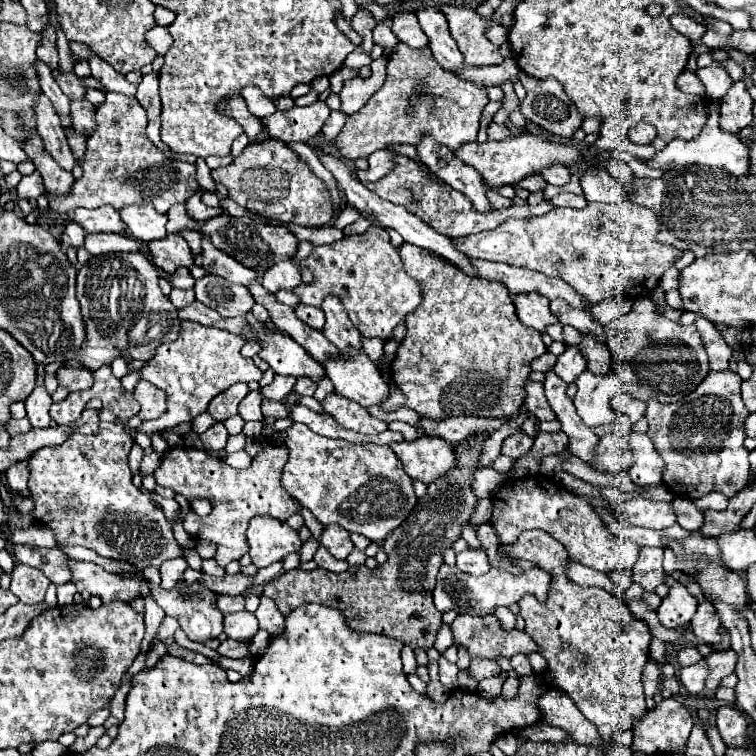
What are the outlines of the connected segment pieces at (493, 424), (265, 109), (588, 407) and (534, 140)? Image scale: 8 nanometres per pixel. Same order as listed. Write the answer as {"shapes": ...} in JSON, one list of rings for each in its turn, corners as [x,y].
{"shapes":[[[[456,416],[446,420],[430,420],[422,418],[420,426],[426,430],[428,436],[440,436],[448,444],[458,444],[466,440],[466,436],[472,436],[474,432],[486,432],[492,434],[494,430],[500,430],[510,420],[506,418],[474,418],[474,416]]],[[[246,86],[242,94],[244,94],[242,98],[244,98],[246,104],[248,104],[248,110],[250,110],[254,116],[258,116],[258,118],[266,118],[266,116],[270,116],[270,114],[276,112],[274,102],[272,102],[270,98],[266,98],[258,88],[254,88],[254,86]]],[[[584,370],[578,380],[578,394],[574,398],[574,406],[578,410],[578,416],[584,420],[588,428],[596,426],[610,426],[612,432],[624,440],[630,440],[632,426],[626,426],[626,420],[618,420],[618,414],[614,408],[610,408],[610,400],[618,392],[620,380],[610,380],[606,376],[596,376],[588,370]]],[[[520,134],[514,138],[506,138],[500,142],[470,142],[470,144],[462,144],[462,148],[458,148],[458,152],[454,152],[454,156],[458,160],[462,160],[468,166],[474,166],[478,170],[478,174],[482,176],[482,180],[490,186],[490,188],[500,188],[504,184],[516,184],[526,176],[538,174],[542,168],[548,168],[550,164],[562,164],[562,166],[570,166],[574,162],[578,162],[582,158],[582,152],[570,144],[562,144],[562,142],[552,142],[548,138],[542,136],[534,136],[534,134]]]]}

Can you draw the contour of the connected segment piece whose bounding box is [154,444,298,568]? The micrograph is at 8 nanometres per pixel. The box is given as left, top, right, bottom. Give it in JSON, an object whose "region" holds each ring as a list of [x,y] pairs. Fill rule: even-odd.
{"region":[[[264,445],[264,450],[252,460],[250,468],[238,470],[228,466],[224,460],[212,458],[206,450],[196,448],[170,448],[164,456],[160,466],[154,472],[154,478],[160,486],[172,488],[178,494],[182,494],[186,500],[192,500],[196,496],[210,500],[212,512],[206,518],[200,518],[196,514],[188,514],[184,518],[184,528],[192,538],[198,540],[212,540],[218,544],[218,550],[214,554],[214,560],[226,568],[232,560],[240,560],[246,550],[246,528],[252,516],[256,514],[268,514],[278,520],[286,520],[298,508],[294,506],[288,492],[282,488],[282,470],[288,460],[288,450],[285,445]]]}

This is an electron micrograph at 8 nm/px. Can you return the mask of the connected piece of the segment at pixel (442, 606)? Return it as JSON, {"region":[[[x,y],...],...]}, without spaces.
{"region":[[[442,564],[438,584],[434,588],[434,606],[440,612],[456,610],[458,614],[488,616],[488,614],[492,614],[494,606],[510,606],[510,604],[518,602],[524,594],[534,594],[534,596],[538,596],[540,602],[544,602],[548,586],[550,586],[550,574],[538,566],[524,570],[522,574],[510,574],[500,568],[490,568],[490,572],[486,572],[482,576],[472,576],[466,572],[458,572],[456,566]]]}

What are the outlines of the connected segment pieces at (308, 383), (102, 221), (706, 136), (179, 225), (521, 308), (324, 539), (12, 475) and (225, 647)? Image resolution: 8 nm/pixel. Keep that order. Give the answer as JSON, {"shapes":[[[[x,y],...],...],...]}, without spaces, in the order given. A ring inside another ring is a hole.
{"shapes":[[[[298,376],[296,378],[296,386],[294,390],[302,396],[314,396],[314,390],[316,390],[316,382],[314,380],[306,380],[304,376]]],[[[100,206],[94,210],[88,208],[76,208],[74,210],[74,222],[80,224],[88,234],[94,232],[124,232],[126,224],[122,222],[118,210],[110,206]]],[[[712,100],[710,104],[710,120],[706,122],[704,130],[700,132],[698,138],[694,140],[670,140],[666,144],[666,148],[662,148],[662,152],[656,152],[654,158],[646,160],[648,166],[652,168],[660,168],[660,170],[670,170],[670,168],[688,168],[688,166],[706,166],[706,168],[722,168],[726,172],[730,172],[732,176],[742,176],[748,172],[748,146],[730,132],[724,132],[718,126],[718,108],[720,104],[716,100]]],[[[176,204],[174,208],[170,208],[170,212],[168,212],[166,216],[168,216],[166,228],[168,228],[168,232],[172,232],[172,234],[178,234],[182,228],[194,228],[194,230],[200,232],[200,222],[188,218],[184,204]]],[[[538,292],[518,294],[514,298],[514,306],[520,322],[540,334],[544,334],[550,324],[558,324],[558,318],[550,312],[550,300],[546,300],[546,296],[538,296]]],[[[338,524],[326,526],[322,530],[320,546],[324,546],[334,558],[340,558],[340,560],[344,560],[352,552],[352,548],[354,548],[354,544],[350,540],[350,534],[342,526],[338,526]]],[[[26,460],[24,462],[18,462],[16,466],[8,468],[6,470],[6,480],[8,480],[8,486],[12,490],[16,490],[18,498],[20,496],[20,490],[26,490],[26,484],[28,484],[28,468],[26,468]]],[[[224,640],[218,648],[218,652],[222,656],[228,656],[228,658],[246,658],[250,656],[250,648],[248,648],[248,642],[240,642],[240,640]]]]}

